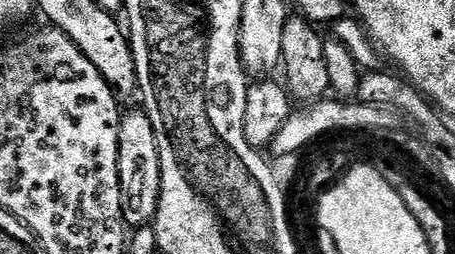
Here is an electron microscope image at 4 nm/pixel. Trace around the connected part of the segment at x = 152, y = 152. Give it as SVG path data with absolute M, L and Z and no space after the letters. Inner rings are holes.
M143 109L126 110L119 125L119 189L125 226L129 229L148 227L156 220L161 196L161 162L155 141L155 125Z

